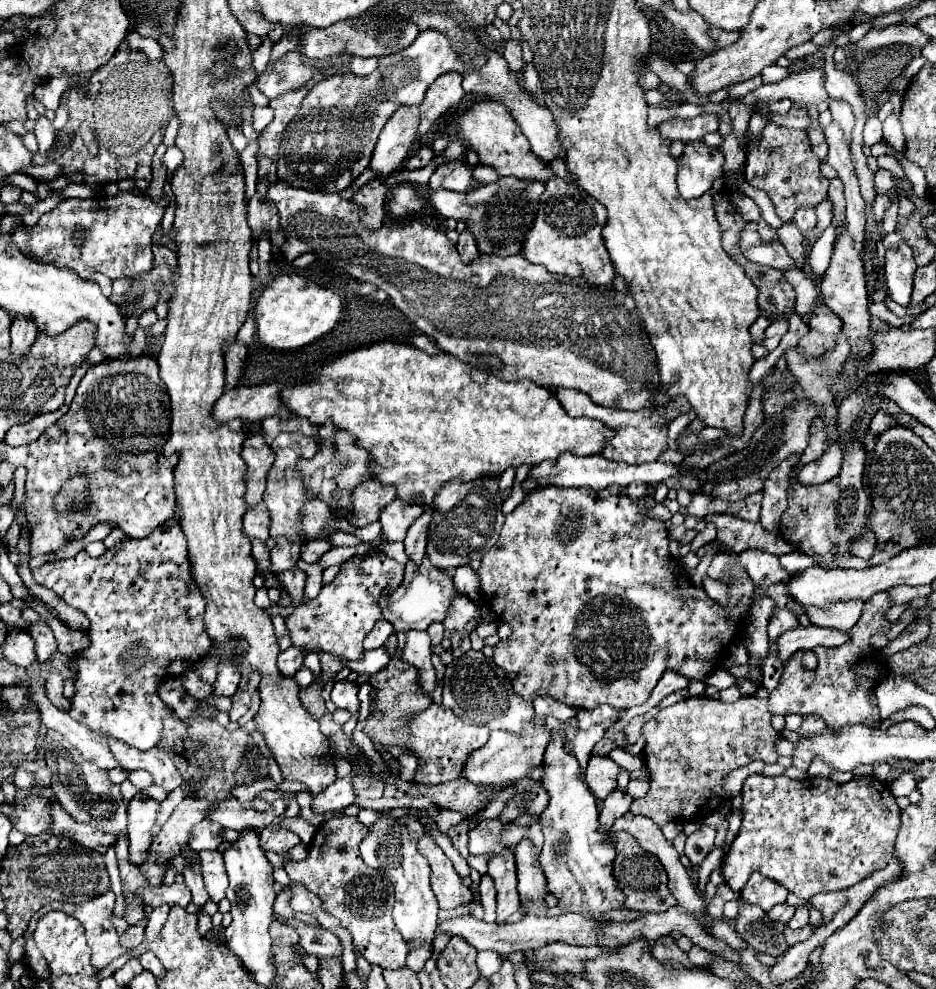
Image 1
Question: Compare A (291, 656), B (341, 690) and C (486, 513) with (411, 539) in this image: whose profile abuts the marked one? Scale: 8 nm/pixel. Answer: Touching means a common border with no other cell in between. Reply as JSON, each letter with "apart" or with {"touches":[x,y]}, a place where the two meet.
{"A":"apart","B":"apart","C":{"touches":[427,530]}}

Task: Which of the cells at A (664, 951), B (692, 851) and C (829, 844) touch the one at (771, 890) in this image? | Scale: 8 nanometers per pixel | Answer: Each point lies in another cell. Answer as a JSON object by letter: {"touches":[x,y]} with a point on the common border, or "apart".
{"A":"apart","B":"apart","C":{"touches":[767,877]}}

